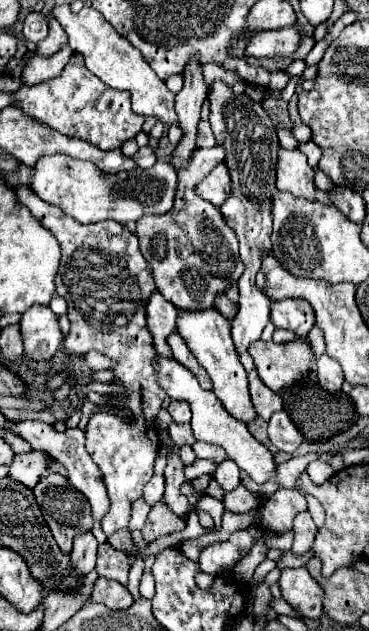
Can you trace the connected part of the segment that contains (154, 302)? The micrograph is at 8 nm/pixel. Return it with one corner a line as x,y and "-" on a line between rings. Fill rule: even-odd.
153,292
151,300
147,302
147,328
153,334
157,353
166,358
172,358
172,351
167,344
167,336
177,330
177,308
167,304
159,292

